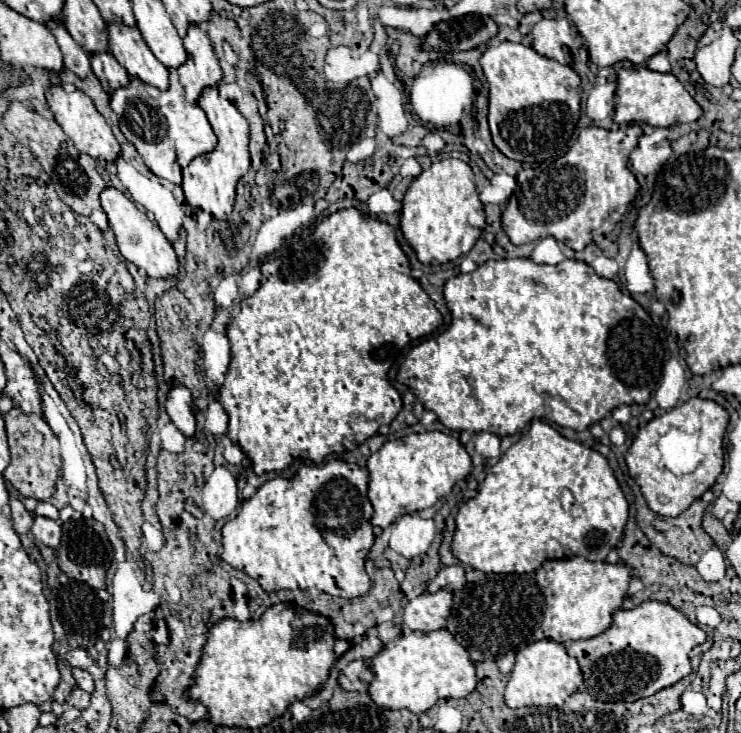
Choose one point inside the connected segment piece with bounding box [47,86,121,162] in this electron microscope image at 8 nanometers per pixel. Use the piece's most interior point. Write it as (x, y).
(74, 112)

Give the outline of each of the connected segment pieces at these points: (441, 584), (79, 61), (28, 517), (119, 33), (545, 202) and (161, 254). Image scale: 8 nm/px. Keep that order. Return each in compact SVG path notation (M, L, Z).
M443 566L437 576L429 582L429 592L437 592L437 590L445 590L449 588L453 590L461 590L465 586L465 570L463 566Z
M53 22L49 24L49 30L53 32L53 36L57 38L57 44L63 52L63 62L65 62L65 68L75 72L79 78L87 78L87 74L91 72L91 60L89 60L89 54L69 36L69 32Z
M11 498L11 514L13 514L13 524L15 524L15 532L17 534L25 534L31 530L35 514L29 512L21 500Z
M107 24L109 46L117 62L129 72L131 78L139 78L159 90L169 88L169 70L153 56L141 32L125 24Z
M621 124L613 130L589 126L581 130L577 142L569 148L569 152L553 162L553 168L547 174L543 174L539 168L521 170L517 174L517 192L513 192L513 196L509 198L509 204L501 220L509 240L513 244L529 244L539 238L553 236L555 240L561 240L569 248L579 252L593 240L593 236L605 234L607 224L609 224L609 232L613 232L613 228L621 222L623 214L627 212L629 202L639 192L639 182L633 176L633 172L627 168L627 160L631 150L637 146L641 134L643 130L639 124Z
M105 188L105 192L101 192L101 206L109 218L109 228L115 232L119 252L127 262L145 270L151 278L173 278L179 274L175 250L169 240L165 240L165 234L157 228L155 222L147 220L147 214L141 212L123 192L115 188Z

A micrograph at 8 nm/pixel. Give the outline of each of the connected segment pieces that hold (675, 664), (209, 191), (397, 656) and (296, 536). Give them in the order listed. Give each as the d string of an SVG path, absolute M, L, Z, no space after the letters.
M647 600L633 610L617 610L603 634L567 644L567 652L579 660L585 682L595 682L585 684L585 688L597 698L601 696L599 700L633 702L673 686L687 676L691 672L689 652L703 644L705 638L707 634L675 606Z
M205 88L205 92L199 98L199 106L207 114L209 124L219 138L219 144L213 152L209 152L209 156L199 156L197 160L193 160L193 164L189 164L189 168L185 168L181 186L189 206L205 210L213 214L213 218L217 220L229 220L235 202L235 186L239 178L245 176L247 170L251 168L249 124L233 102L219 96L217 88Z
M447 630L435 632L405 632L397 642L387 644L373 660L375 672L373 684L369 684L369 696L377 706L399 710L407 708L415 714L429 710L439 698L465 698L477 686L475 664L469 652Z
M329 460L321 466L301 464L293 478L273 478L257 494L243 502L239 514L223 526L221 558L233 568L259 580L265 592L281 588L319 590L339 598L363 596L371 582L365 572L365 558L375 542L371 516L373 506L367 498L369 472L345 460Z

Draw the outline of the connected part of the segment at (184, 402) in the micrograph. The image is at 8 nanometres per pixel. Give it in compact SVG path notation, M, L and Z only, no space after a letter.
M173 386L165 404L165 410L171 418L171 422L181 430L187 438L195 434L195 408L193 408L193 398L187 388Z

